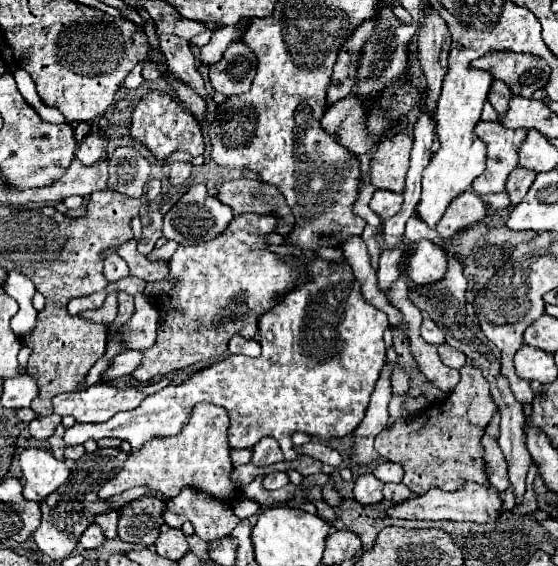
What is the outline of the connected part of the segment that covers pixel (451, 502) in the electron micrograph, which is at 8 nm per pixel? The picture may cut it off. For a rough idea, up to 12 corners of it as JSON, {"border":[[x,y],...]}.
{"border":[[466,482],[392,506],[408,520],[488,522],[500,514],[494,488]]}

